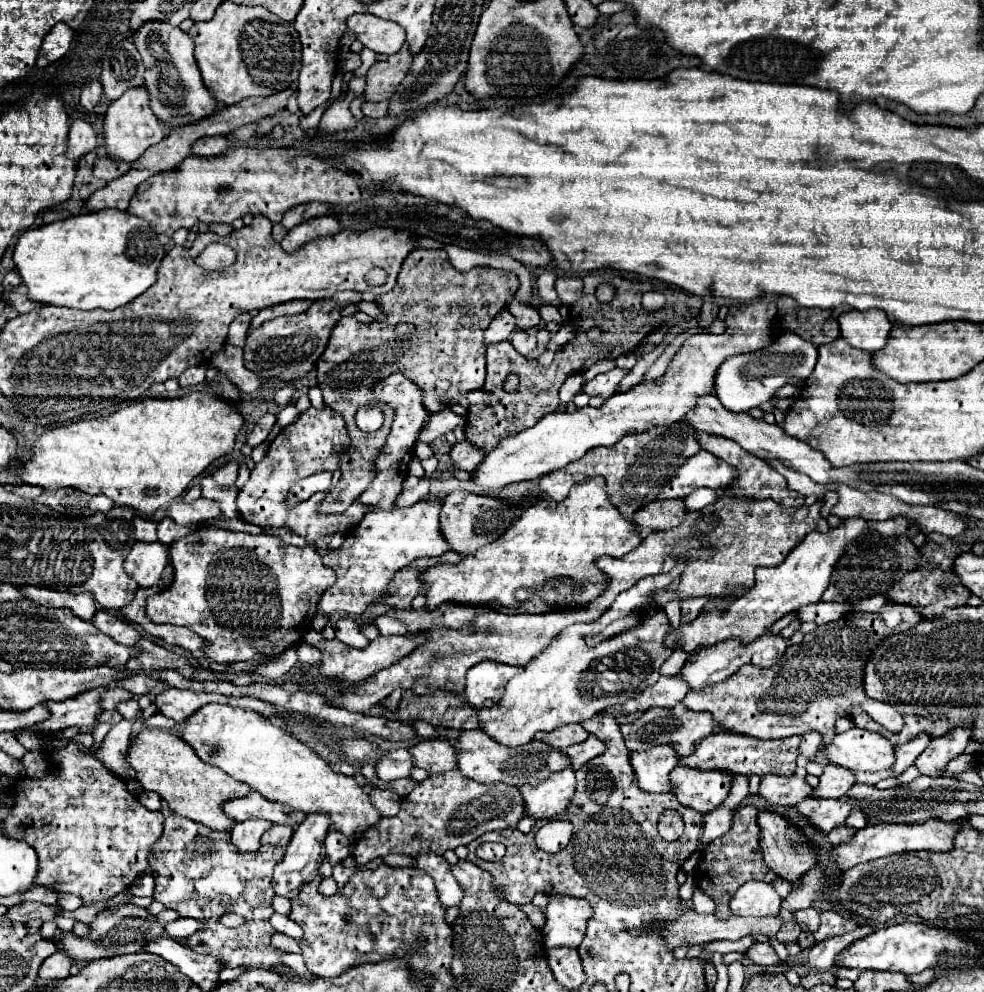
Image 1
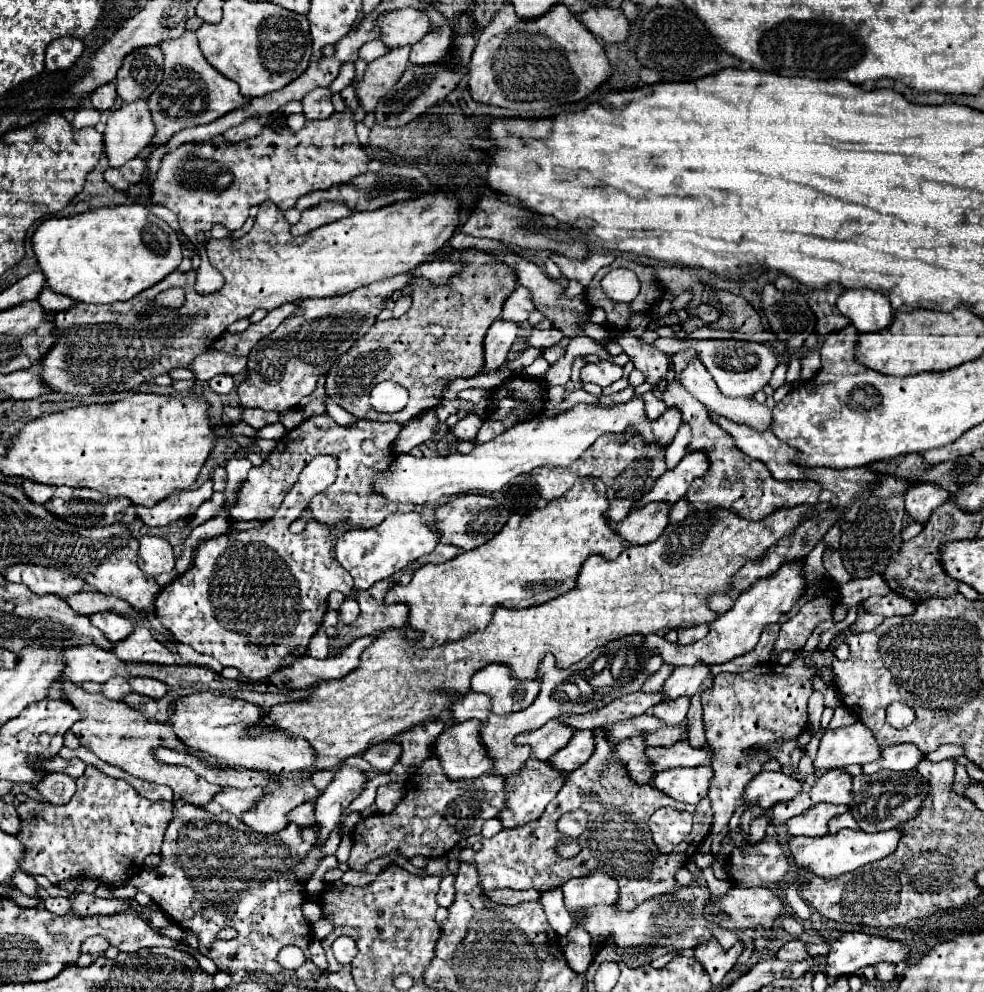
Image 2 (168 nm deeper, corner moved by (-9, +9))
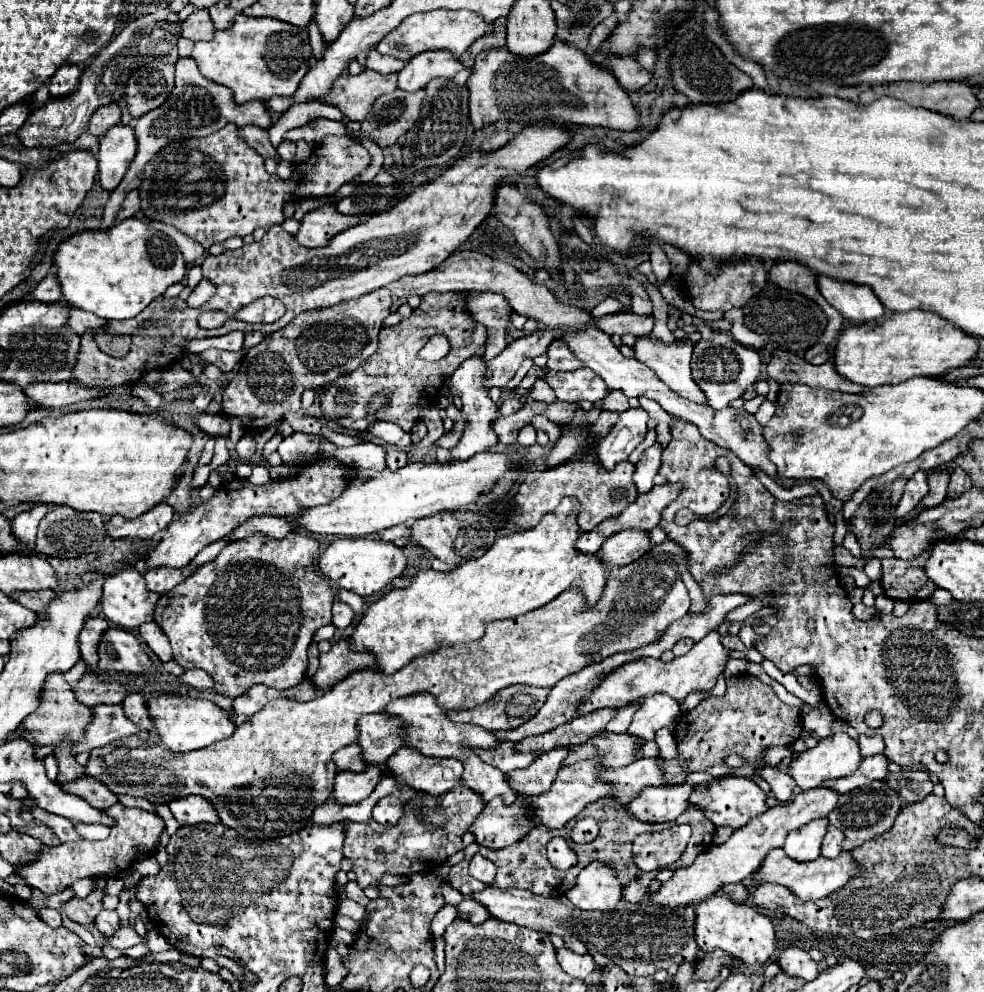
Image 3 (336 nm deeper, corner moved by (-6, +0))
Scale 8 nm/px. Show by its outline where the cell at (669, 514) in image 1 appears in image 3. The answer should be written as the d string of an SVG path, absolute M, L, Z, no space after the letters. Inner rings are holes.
M622 530L618 534L612 534L602 548L598 550L598 556L610 564L610 566L626 566L634 560L638 560L646 550L650 550L650 534L644 530Z

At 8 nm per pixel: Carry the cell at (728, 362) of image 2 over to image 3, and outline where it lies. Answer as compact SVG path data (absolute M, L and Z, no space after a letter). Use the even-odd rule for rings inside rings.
M702 328L702 340L694 346L692 354L692 374L698 386L704 390L710 408L722 410L756 384L762 374L762 358L756 350L736 344L730 334Z

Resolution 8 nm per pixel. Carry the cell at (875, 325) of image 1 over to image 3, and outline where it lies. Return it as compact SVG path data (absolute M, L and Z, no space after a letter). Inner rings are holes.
M818 278L822 296L850 322L874 322L884 314L882 302L866 286L850 286L848 282L834 282L832 278Z

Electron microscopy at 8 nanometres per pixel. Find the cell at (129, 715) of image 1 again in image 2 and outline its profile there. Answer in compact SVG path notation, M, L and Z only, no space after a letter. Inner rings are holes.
M113 677L113 679L109 679L109 681L105 681L105 683L101 685L101 693L103 693L107 699L119 701L119 699L123 699L127 693L131 693L131 689L129 689L129 683L127 683L125 677Z

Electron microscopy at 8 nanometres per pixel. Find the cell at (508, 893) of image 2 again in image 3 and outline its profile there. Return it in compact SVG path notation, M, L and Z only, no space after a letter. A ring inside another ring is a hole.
M466 898L464 902L458 904L458 916L466 920L474 920L474 924L480 924L490 918L490 914L486 912L486 906L480 906L480 902L474 898Z

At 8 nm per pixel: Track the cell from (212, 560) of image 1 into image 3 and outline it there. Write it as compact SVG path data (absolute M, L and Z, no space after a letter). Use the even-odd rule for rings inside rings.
M292 530L286 540L254 534L228 544L214 560L196 568L182 584L160 596L154 620L172 644L174 660L190 668L202 668L216 680L216 692L236 698L254 684L286 690L302 682L308 666L308 646L320 626L332 622L336 592L316 568L320 540L304 530Z

